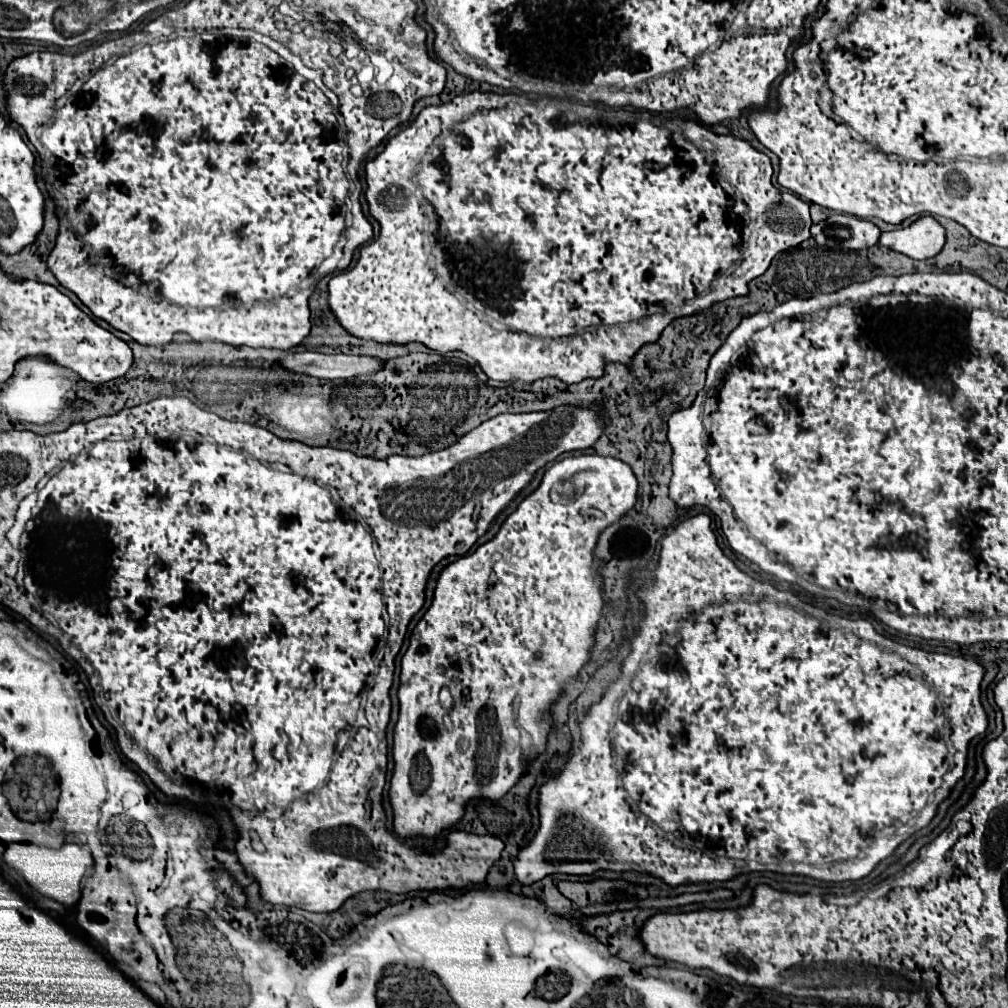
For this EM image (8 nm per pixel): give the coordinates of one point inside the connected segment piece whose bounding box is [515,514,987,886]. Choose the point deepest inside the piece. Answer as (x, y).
(832, 765)

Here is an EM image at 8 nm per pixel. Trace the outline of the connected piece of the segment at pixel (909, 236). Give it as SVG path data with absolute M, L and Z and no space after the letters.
M921 216L907 228L883 232L879 244L909 258L923 260L935 256L945 244L945 230L933 216Z

